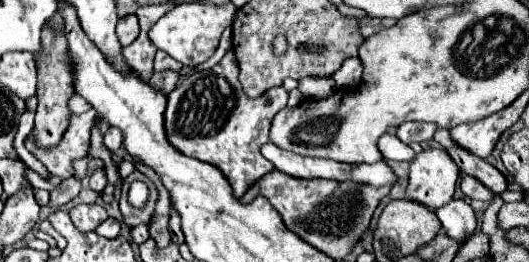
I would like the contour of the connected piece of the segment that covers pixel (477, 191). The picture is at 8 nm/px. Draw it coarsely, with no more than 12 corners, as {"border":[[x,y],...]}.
{"border":[[462,174],[464,196],[492,200],[492,190],[482,186],[470,174]]}

